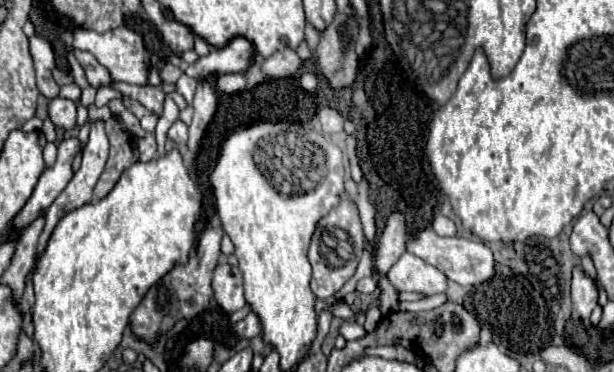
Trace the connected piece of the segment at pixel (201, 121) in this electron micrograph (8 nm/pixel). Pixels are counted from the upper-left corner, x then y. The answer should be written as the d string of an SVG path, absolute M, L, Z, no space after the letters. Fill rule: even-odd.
M201 81L197 85L195 99L193 99L191 105L195 109L195 115L193 115L193 123L189 125L189 143L187 145L189 145L191 151L197 151L199 141L201 141L201 137L203 137L209 121L215 115L215 107L217 107L215 87L209 81Z

